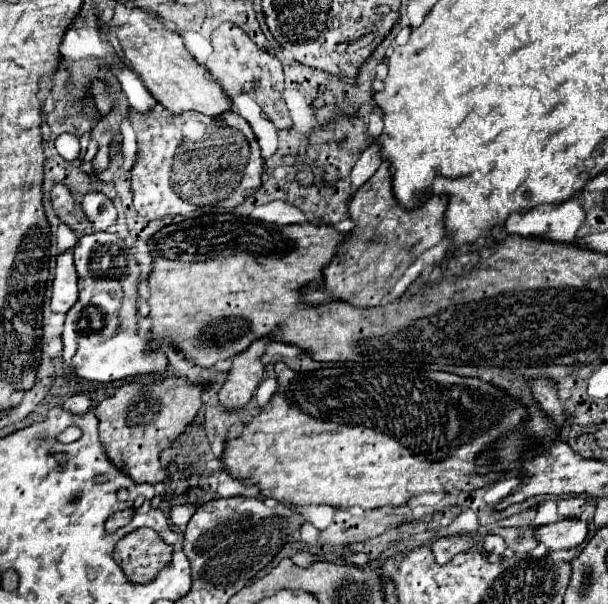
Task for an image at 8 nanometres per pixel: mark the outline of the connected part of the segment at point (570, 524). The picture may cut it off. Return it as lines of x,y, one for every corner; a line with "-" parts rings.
564,519
552,525
542,525
534,531
538,543
544,543
548,551
562,551
578,547
588,533
588,525
578,519

